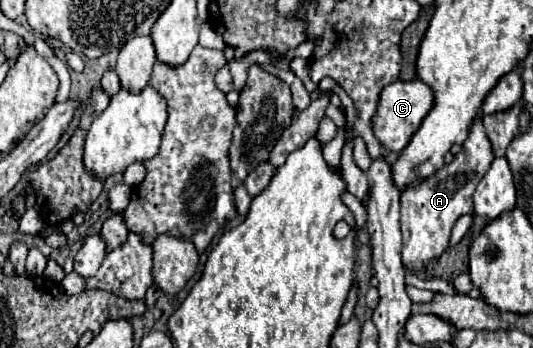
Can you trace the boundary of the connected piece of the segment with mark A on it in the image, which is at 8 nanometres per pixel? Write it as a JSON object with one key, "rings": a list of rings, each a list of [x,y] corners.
{"rings":[[[481,117],[475,119],[471,131],[469,131],[469,137],[467,141],[463,143],[463,149],[459,155],[455,155],[453,163],[449,165],[443,165],[443,169],[439,169],[435,175],[431,175],[429,179],[417,183],[415,187],[407,189],[403,193],[403,207],[401,207],[401,235],[403,235],[403,265],[405,269],[413,271],[413,273],[425,273],[427,265],[431,259],[437,259],[441,257],[447,247],[449,247],[449,235],[451,235],[451,229],[455,225],[455,221],[465,215],[465,213],[473,213],[473,199],[471,195],[475,193],[475,187],[477,183],[481,181],[481,177],[487,173],[491,161],[493,161],[493,151],[491,151],[491,143],[483,131],[483,125],[481,125]]]}

